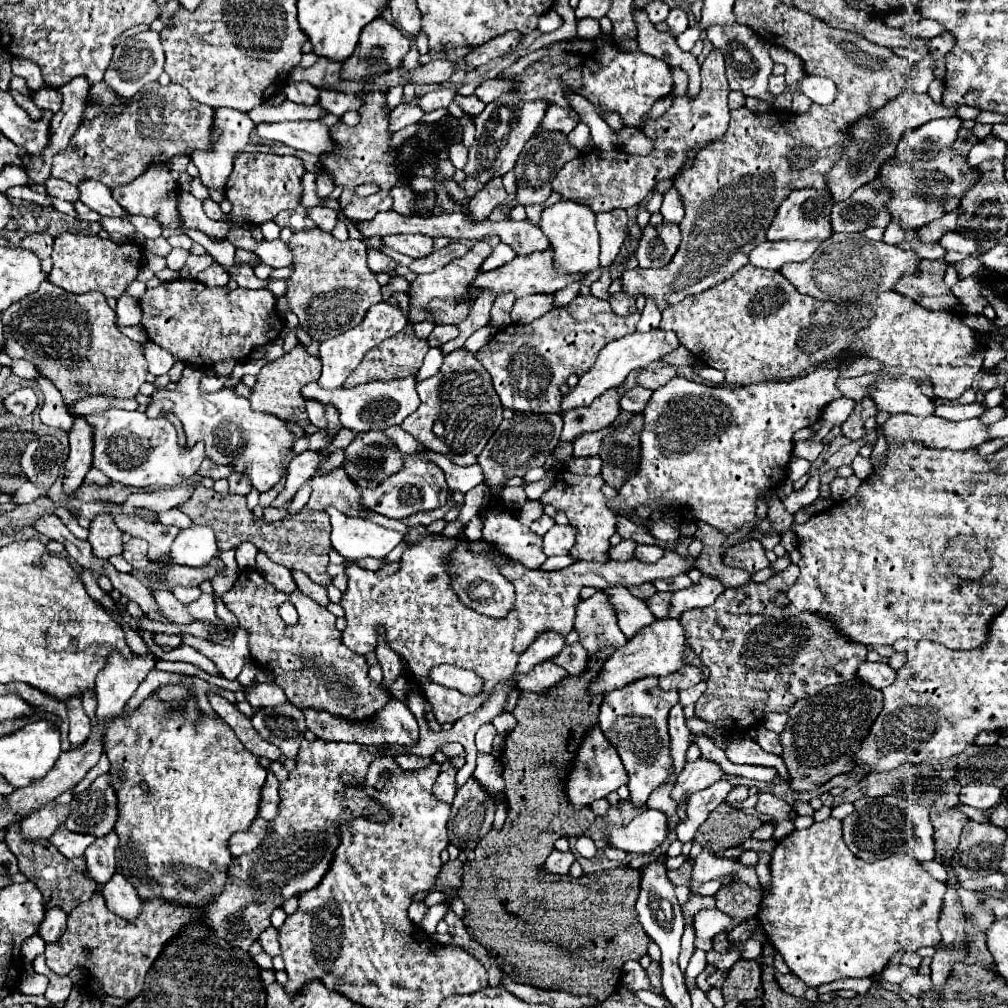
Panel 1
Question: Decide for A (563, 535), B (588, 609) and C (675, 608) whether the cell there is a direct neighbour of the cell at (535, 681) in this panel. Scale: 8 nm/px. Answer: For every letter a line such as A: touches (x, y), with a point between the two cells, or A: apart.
A: apart
B: apart
C: apart

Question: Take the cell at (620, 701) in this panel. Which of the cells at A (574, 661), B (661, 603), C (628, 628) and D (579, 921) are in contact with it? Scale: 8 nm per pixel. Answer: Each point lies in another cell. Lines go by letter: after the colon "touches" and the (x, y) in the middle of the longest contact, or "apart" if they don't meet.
A: apart
B: apart
C: apart
D: touches (599, 709)

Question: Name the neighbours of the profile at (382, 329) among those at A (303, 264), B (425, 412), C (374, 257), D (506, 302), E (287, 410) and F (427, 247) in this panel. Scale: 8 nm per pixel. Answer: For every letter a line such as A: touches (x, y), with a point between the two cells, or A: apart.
A: touches (354, 326)
B: apart
C: apart
D: apart
E: touches (320, 369)
F: apart

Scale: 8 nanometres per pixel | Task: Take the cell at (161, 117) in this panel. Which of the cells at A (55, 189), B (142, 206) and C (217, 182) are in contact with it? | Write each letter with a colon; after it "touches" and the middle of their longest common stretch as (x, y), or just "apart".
A: touches (64, 180)
B: touches (139, 175)
C: touches (212, 137)

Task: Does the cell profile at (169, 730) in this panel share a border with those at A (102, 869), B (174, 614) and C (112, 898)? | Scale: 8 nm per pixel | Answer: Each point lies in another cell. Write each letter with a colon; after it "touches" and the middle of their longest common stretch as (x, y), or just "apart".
A: touches (116, 849)
B: apart
C: touches (130, 884)

